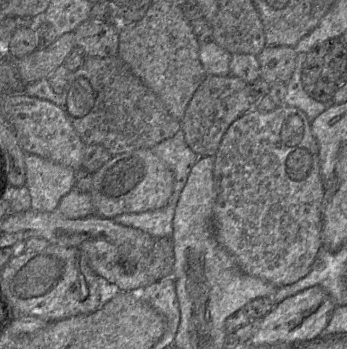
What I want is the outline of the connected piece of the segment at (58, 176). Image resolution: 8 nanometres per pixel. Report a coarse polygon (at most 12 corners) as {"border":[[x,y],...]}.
{"border":[[31,153],[24,161],[31,209],[57,210],[76,170]]}

